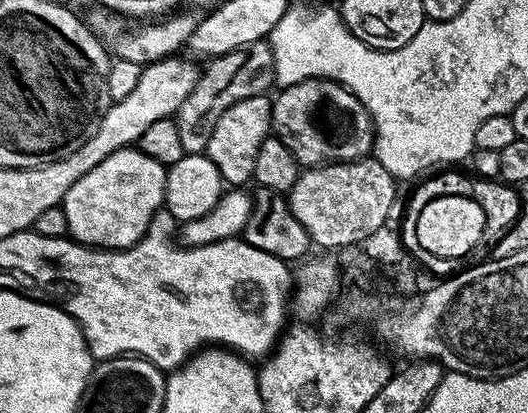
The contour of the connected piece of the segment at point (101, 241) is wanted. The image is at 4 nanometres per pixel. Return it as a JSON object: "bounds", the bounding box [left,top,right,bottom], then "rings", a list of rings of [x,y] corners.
{"bounds":[61,147,167,251],"rings":[[[137,147],[117,149],[104,163],[92,167],[80,183],[72,183],[68,195],[64,195],[61,207],[65,218],[68,219],[68,234],[79,246],[95,245],[106,251],[130,251],[134,244],[141,242],[146,235],[146,228],[150,226],[152,215],[156,215],[163,208],[166,200],[166,170],[167,166],[144,155]]]}

